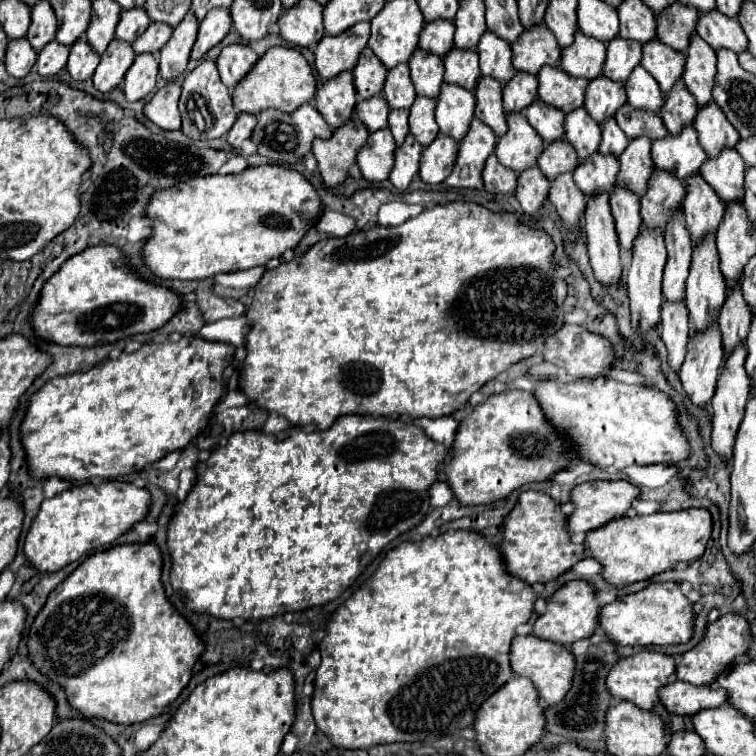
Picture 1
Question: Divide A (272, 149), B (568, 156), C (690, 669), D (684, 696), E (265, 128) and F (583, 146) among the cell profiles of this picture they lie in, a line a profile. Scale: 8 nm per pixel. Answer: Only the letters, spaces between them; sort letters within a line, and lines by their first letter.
A E
B
C
D
F

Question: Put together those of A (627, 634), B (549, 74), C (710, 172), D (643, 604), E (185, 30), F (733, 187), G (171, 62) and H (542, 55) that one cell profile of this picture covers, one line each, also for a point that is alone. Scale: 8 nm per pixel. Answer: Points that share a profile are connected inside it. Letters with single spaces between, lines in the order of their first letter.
A D
B
C F
E G
H

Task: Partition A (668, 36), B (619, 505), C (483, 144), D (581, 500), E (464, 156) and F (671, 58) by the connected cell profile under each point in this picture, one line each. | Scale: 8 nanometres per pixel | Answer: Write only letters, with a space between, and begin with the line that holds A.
A
B D
C E
F

